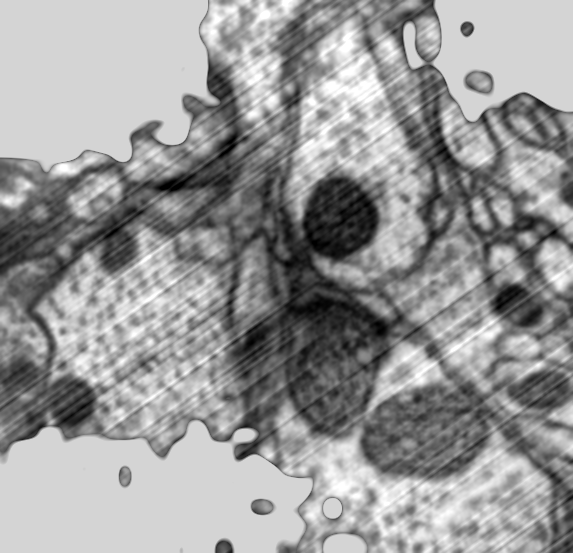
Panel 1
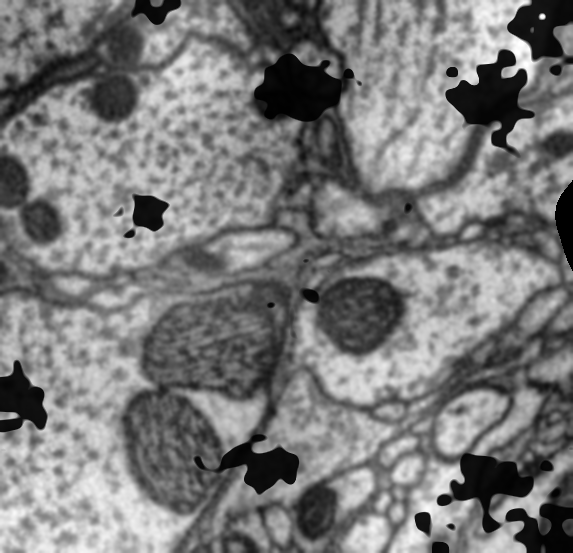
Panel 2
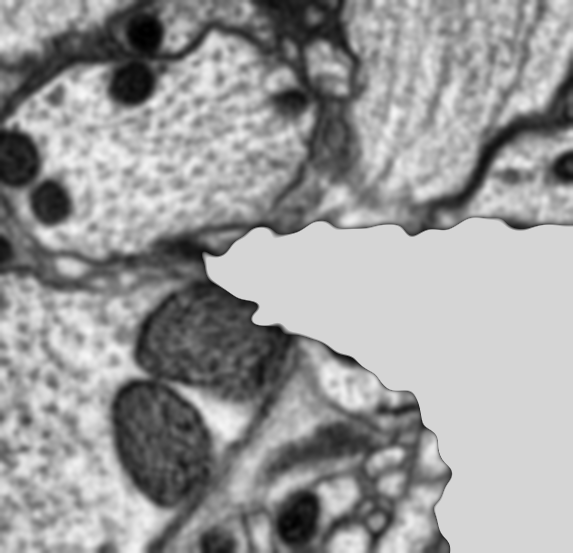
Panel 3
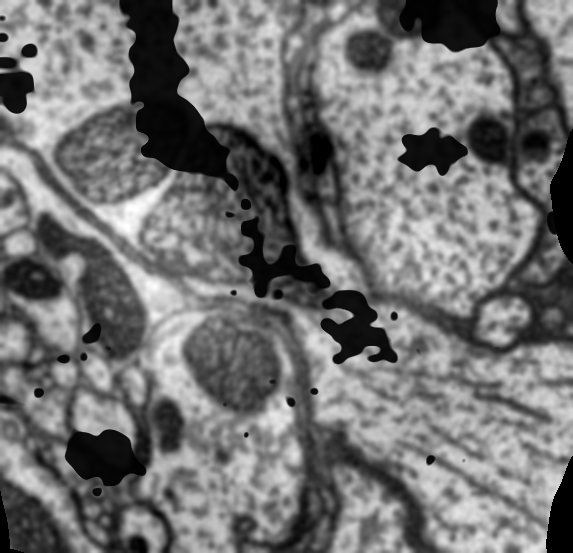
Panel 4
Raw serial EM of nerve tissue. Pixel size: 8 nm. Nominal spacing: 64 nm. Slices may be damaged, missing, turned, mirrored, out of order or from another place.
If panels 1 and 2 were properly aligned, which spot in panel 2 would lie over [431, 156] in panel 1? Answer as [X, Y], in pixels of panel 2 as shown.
[439, 387]

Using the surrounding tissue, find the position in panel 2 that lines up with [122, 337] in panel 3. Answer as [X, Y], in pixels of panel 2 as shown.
[128, 350]

